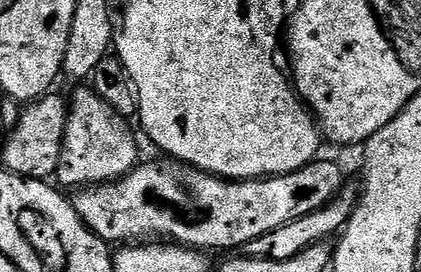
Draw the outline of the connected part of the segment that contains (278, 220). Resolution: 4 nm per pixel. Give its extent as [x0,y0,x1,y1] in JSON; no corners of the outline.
[72,161,346,253]

